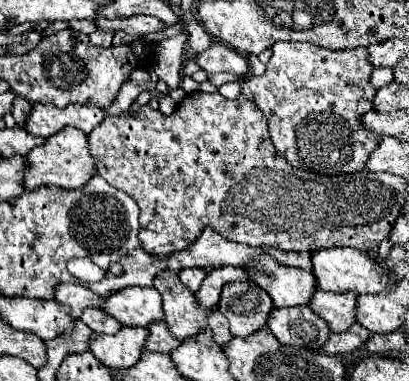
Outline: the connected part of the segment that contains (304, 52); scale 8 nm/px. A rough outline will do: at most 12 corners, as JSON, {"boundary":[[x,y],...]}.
{"boundary":[[279,41],[241,95],[289,165],[357,173],[381,141],[365,47]]}

